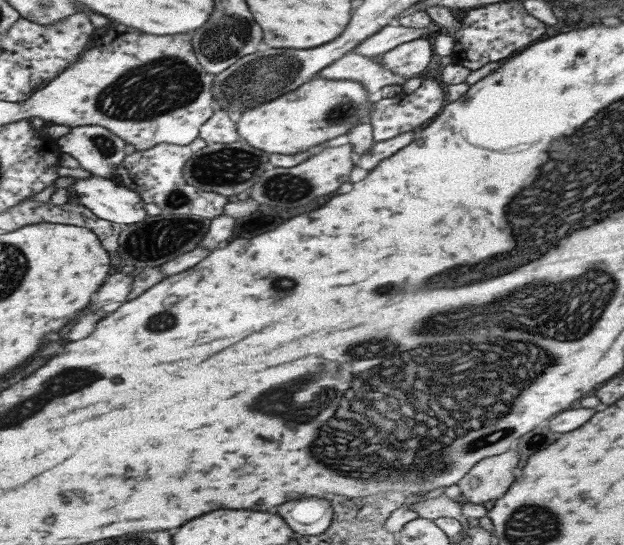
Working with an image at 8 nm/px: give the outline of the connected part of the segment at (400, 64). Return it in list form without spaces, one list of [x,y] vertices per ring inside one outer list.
[[[424,37],[402,43],[382,55],[383,66],[407,78],[423,71],[431,61],[431,45]]]

